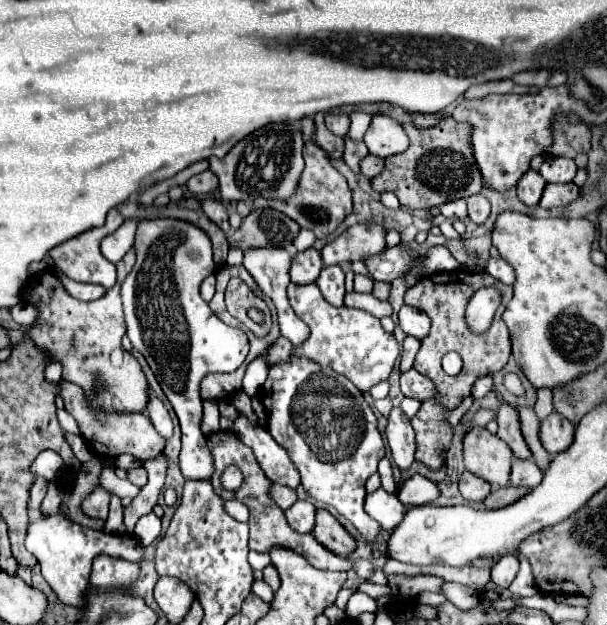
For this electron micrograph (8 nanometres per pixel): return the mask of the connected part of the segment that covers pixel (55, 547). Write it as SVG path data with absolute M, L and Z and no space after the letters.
M38 515L26 535L26 549L38 559L38 565L42 569L42 577L46 583L52 587L56 597L64 605L72 605L78 609L86 607L86 595L90 587L90 571L92 571L92 561L98 555L108 555L108 557L118 557L136 565L142 565L144 561L144 551L138 539L130 533L104 533L104 531L94 531L88 527L80 527L78 523L72 523L64 515Z

